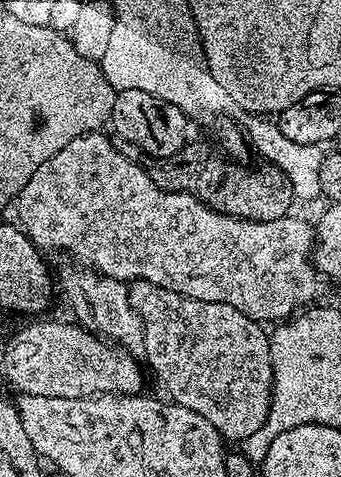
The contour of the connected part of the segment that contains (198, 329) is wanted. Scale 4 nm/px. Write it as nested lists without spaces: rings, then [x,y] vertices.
[[[142,281],[132,282],[130,286],[127,287],[127,300],[131,303],[132,310],[135,311],[143,326],[141,350],[147,354],[147,363],[151,366],[151,371],[155,374],[156,381],[167,390],[166,398],[170,400],[170,402],[176,403],[177,406],[184,407],[193,414],[196,414],[197,417],[209,421],[209,425],[213,425],[213,429],[220,440],[227,442],[228,439],[229,442],[239,445],[242,444],[243,440],[253,437],[253,433],[257,433],[257,429],[261,429],[261,425],[265,421],[270,398],[271,348],[264,328],[260,326],[258,322],[248,319],[246,315],[240,314],[239,311],[229,305],[184,299],[182,295],[172,295],[162,291],[160,287],[154,287],[151,283]]]

